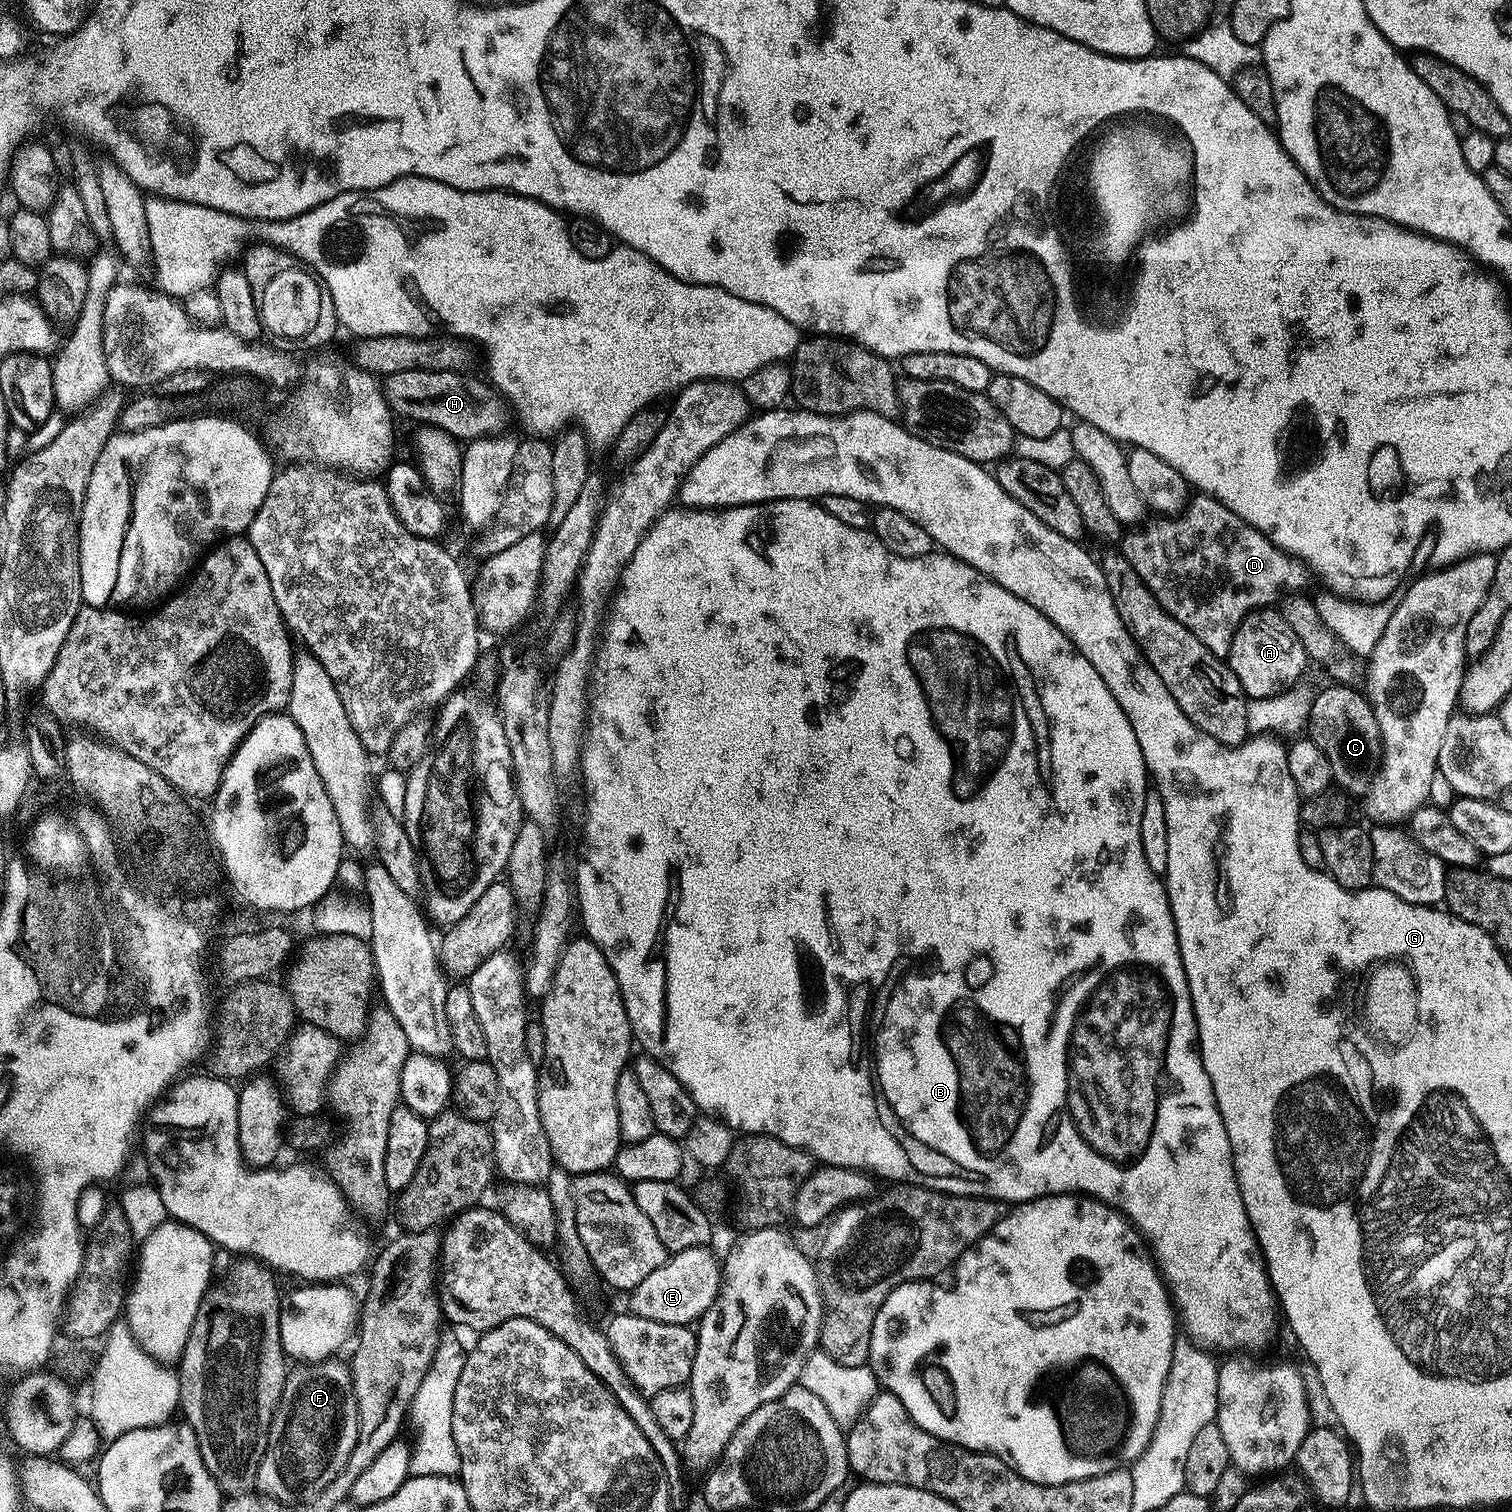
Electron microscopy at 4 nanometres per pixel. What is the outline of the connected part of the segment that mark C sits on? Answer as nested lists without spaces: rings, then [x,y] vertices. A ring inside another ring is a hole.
[[[1333,683],[1331,687],[1322,689],[1313,698],[1312,705],[1308,708],[1307,735],[1322,750],[1322,754],[1326,754],[1332,767],[1335,783],[1345,793],[1360,798],[1370,790],[1372,780],[1375,779],[1380,767],[1382,755],[1380,727],[1358,726],[1358,724],[1354,724],[1354,720],[1344,722],[1346,720],[1346,708],[1358,708],[1358,706],[1348,706],[1348,704],[1362,704],[1362,708],[1364,708],[1364,703],[1368,700],[1367,695],[1347,684]]]

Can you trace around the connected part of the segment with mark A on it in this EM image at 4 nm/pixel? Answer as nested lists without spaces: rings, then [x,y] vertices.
[[[1257,610],[1248,615],[1238,626],[1226,657],[1249,701],[1287,693],[1287,688],[1310,664],[1306,650],[1302,650],[1302,642],[1298,642],[1298,634],[1290,630],[1290,622],[1286,622],[1279,611],[1272,611],[1276,610]]]

